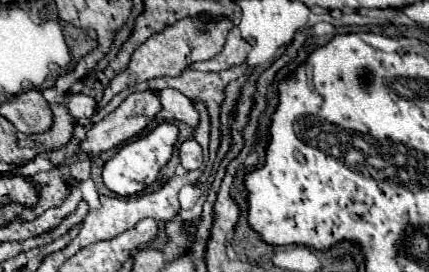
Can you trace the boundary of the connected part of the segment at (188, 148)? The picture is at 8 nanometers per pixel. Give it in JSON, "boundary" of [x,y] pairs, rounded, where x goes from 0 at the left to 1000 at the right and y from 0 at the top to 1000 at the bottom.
{"boundary":[[[436,511],[431,526],[422,526],[422,540],[417,540],[417,585],[422,585],[422,607],[427,607],[436,629],[469,614],[473,570],[469,570],[469,540],[459,533],[459,518]]]}

